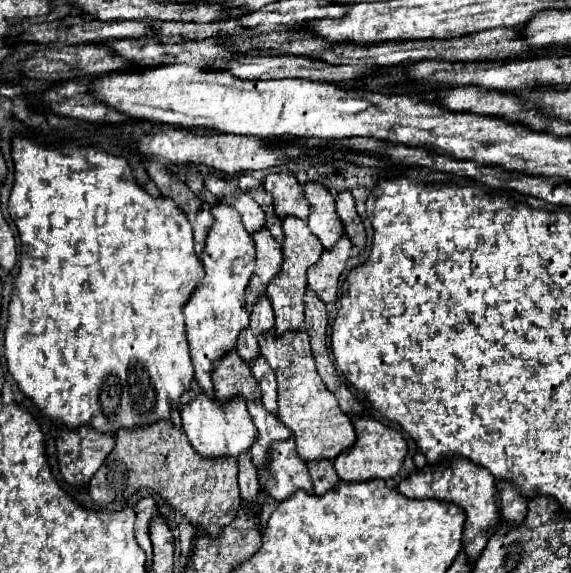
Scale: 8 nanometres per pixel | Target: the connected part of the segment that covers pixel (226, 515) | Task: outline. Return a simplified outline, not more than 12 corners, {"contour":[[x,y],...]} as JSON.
{"contour":[[173,422],[119,430],[89,482],[99,506],[141,488],[217,536],[241,506],[237,460]]}

